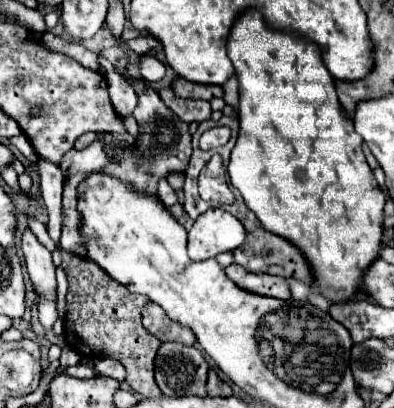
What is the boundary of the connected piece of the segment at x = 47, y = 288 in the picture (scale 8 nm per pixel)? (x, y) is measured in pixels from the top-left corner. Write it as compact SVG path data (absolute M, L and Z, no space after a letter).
M26 228L24 234L22 234L22 250L24 250L30 280L36 286L36 292L40 296L40 302L38 302L40 324L44 326L47 340L51 344L63 348L67 346L65 335L56 336L52 332L52 326L58 318L58 310L56 310L56 268L52 264L52 254L38 242L38 238L30 232L30 228Z

